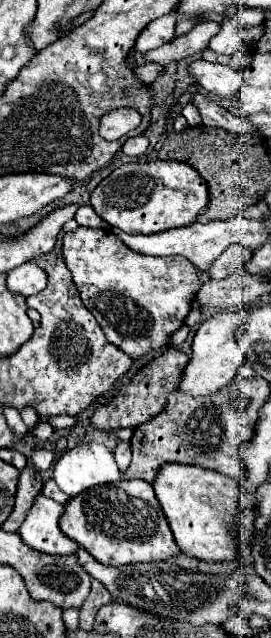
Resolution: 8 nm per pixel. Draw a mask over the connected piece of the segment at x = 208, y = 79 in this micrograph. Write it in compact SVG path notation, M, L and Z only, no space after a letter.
M194 60L188 64L188 74L196 78L196 84L200 84L210 94L220 94L226 98L236 98L244 80L238 70L232 70L230 66L210 64L204 60Z

